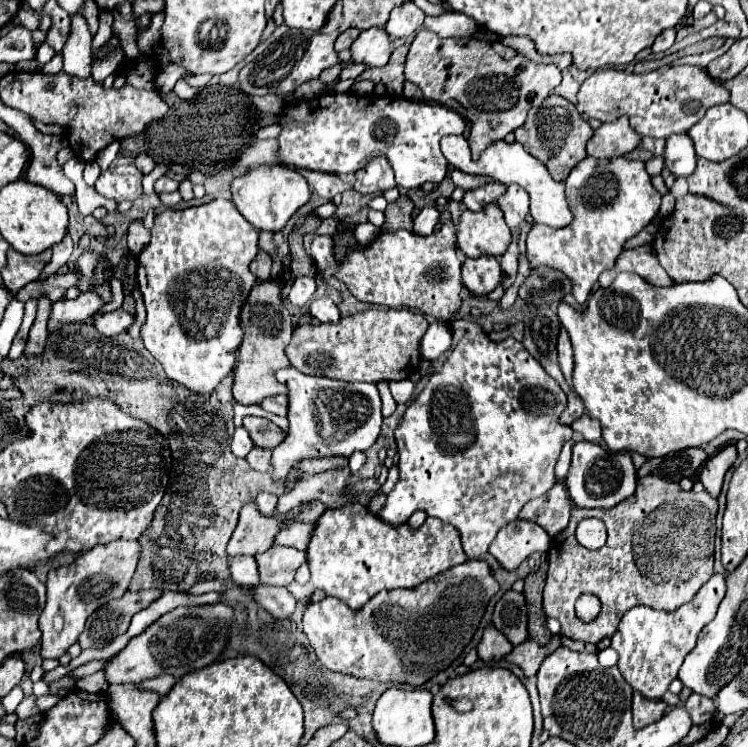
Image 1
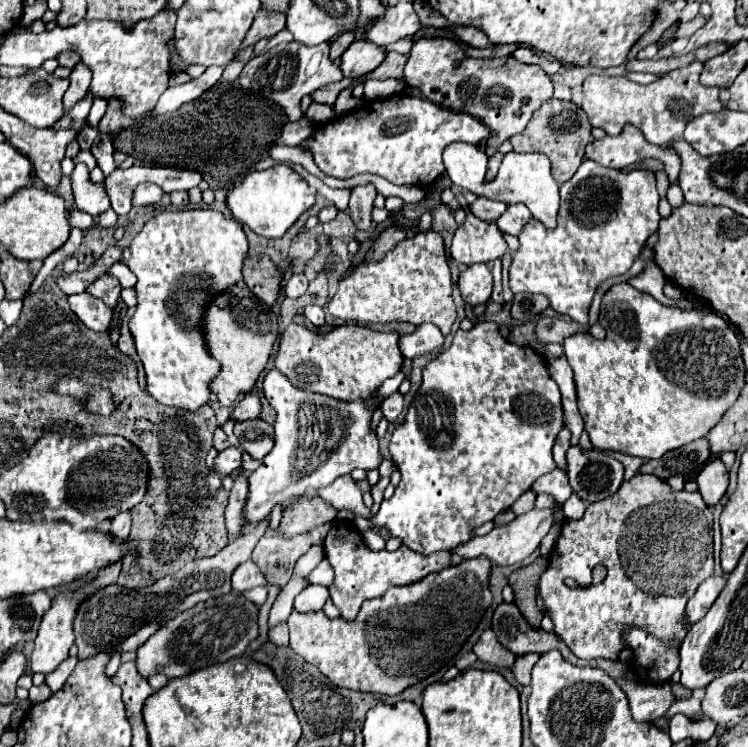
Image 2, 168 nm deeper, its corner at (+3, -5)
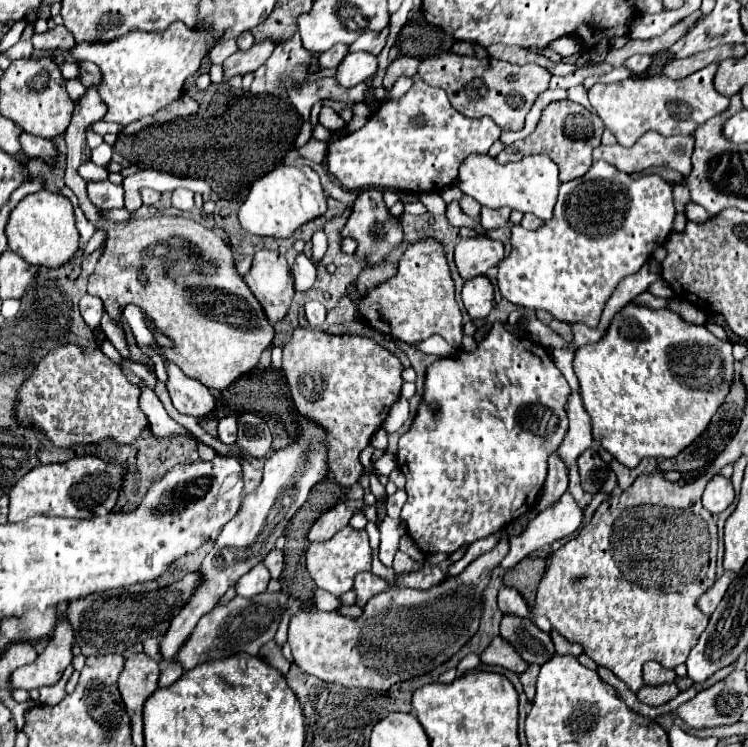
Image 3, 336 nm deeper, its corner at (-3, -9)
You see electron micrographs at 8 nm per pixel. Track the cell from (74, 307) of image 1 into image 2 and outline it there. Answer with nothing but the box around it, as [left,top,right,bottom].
[86,272,122,306]

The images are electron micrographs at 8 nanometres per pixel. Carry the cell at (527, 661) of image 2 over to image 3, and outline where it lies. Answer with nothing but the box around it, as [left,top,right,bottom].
[520,664,540,702]

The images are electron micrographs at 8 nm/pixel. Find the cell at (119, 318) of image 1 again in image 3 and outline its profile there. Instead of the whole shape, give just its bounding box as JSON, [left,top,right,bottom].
[80,296,104,328]

